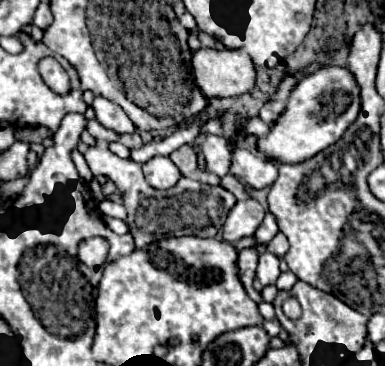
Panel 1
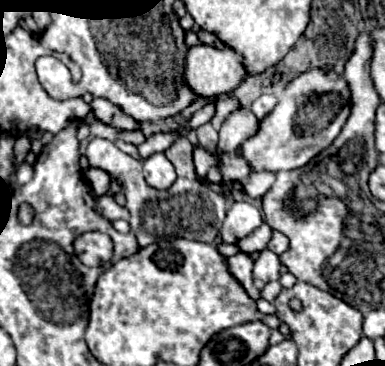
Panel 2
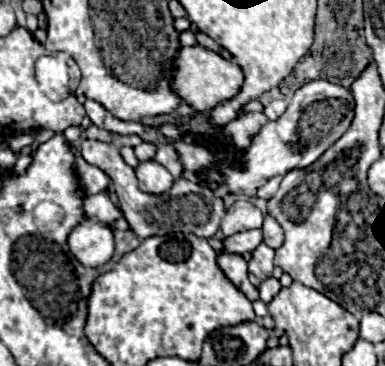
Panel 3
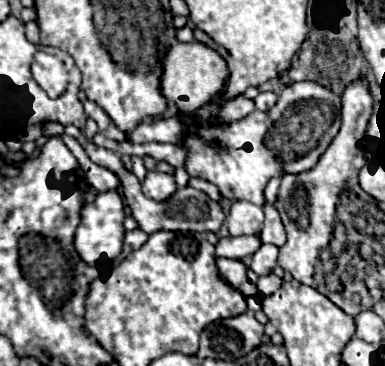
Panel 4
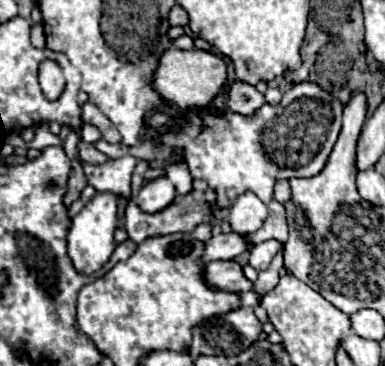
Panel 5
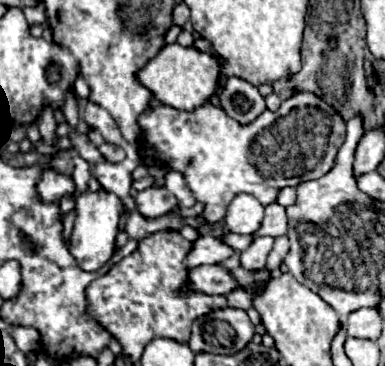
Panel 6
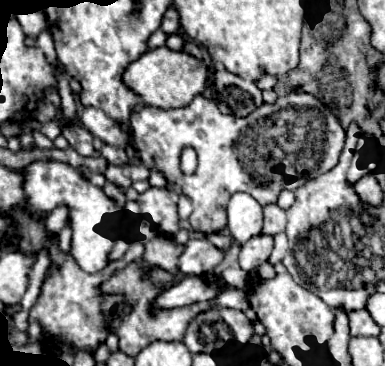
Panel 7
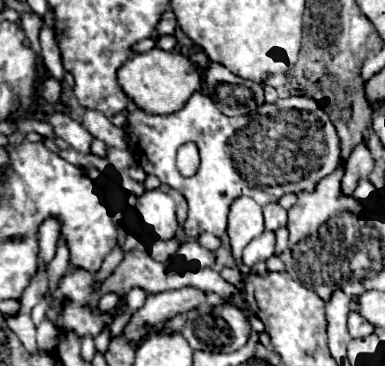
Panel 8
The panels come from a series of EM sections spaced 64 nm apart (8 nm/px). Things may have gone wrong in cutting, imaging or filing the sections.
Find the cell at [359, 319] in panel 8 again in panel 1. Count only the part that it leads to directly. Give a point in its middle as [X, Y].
[382, 327]

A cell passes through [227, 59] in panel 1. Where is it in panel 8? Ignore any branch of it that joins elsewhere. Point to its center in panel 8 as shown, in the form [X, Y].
[161, 82]

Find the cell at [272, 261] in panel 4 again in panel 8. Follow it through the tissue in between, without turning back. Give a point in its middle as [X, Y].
[261, 249]

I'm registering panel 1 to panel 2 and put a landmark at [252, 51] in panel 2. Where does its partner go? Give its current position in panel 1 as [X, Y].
[254, 55]

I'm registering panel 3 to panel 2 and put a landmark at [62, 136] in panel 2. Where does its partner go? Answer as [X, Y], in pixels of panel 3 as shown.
[59, 136]

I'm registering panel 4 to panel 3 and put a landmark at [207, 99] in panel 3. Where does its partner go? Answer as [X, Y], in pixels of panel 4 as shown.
[201, 93]

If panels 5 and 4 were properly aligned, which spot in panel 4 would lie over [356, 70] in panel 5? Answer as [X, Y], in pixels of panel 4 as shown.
[353, 76]

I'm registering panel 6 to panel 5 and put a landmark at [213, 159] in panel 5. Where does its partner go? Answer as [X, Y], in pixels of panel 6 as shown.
[209, 168]

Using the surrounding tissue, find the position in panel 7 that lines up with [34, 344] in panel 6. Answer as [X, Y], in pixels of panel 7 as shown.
[30, 345]

